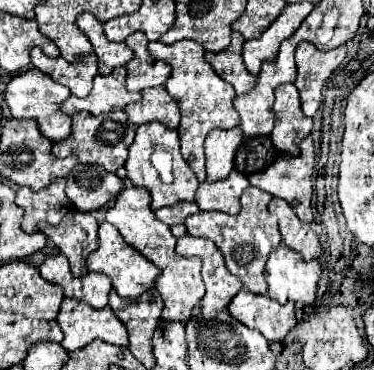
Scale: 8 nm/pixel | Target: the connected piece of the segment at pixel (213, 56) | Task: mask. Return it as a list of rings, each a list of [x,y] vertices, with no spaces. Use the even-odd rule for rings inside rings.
[[[233,31],[231,45],[223,53],[205,53],[205,59],[213,65],[215,73],[221,79],[225,79],[227,83],[231,83],[235,87],[237,95],[251,91],[257,83],[257,77],[251,75],[243,65],[243,57],[241,57],[243,43],[245,43],[243,35]]]

